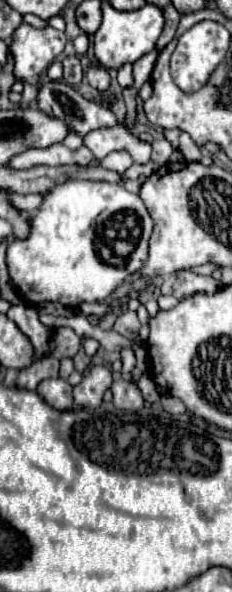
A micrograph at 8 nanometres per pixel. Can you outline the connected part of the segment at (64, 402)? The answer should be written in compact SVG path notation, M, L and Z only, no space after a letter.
M62 378L42 380L38 386L38 394L56 410L72 410L74 406L72 386Z

